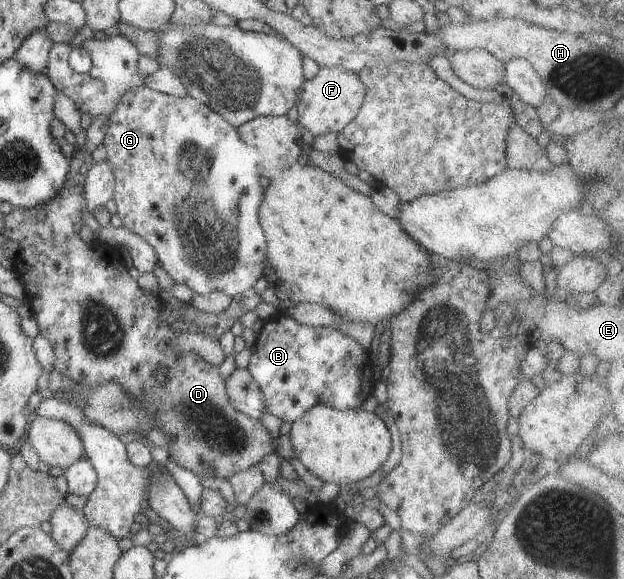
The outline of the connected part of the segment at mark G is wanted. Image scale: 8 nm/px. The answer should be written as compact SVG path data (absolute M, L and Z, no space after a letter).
M137 87L123 91L116 100L114 109L108 116L109 124L103 144L106 148L106 160L112 168L115 186L112 198L116 204L116 213L122 226L137 234L152 246L160 266L169 274L175 283L184 284L194 294L207 294L219 290L229 297L251 288L262 276L263 259L266 251L266 240L259 224L258 208L262 199L263 189L259 185L260 178L253 170L253 162L257 152L251 150L237 134L236 127L231 126L216 112L191 97L174 97L165 93L152 91L150 88Z

